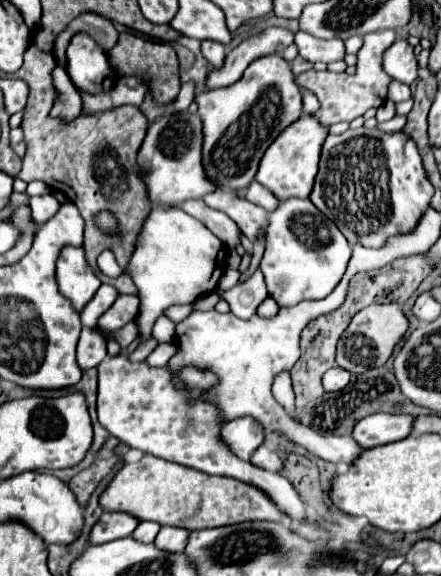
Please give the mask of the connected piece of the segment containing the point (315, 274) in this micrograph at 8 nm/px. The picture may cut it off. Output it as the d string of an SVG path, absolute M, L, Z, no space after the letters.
M288 198L268 214L266 252L260 270L266 278L268 294L280 306L294 306L304 300L318 300L328 296L342 278L350 260L350 244L308 198Z

